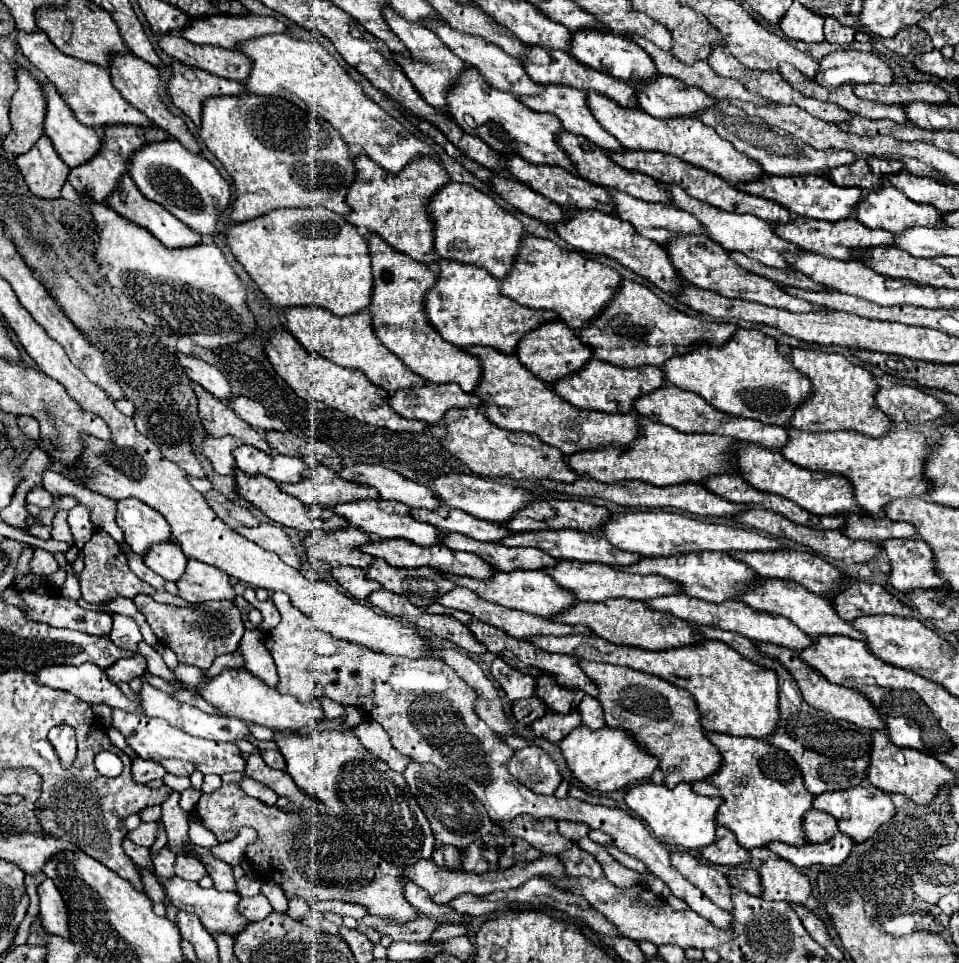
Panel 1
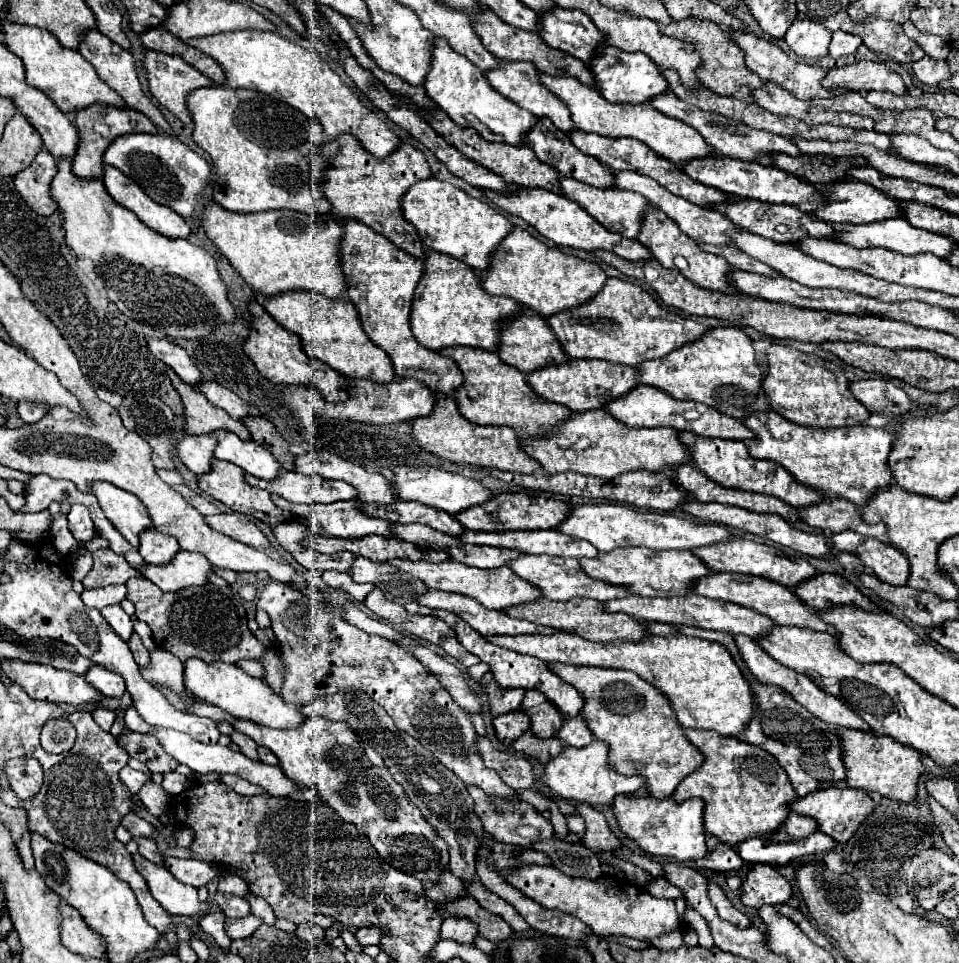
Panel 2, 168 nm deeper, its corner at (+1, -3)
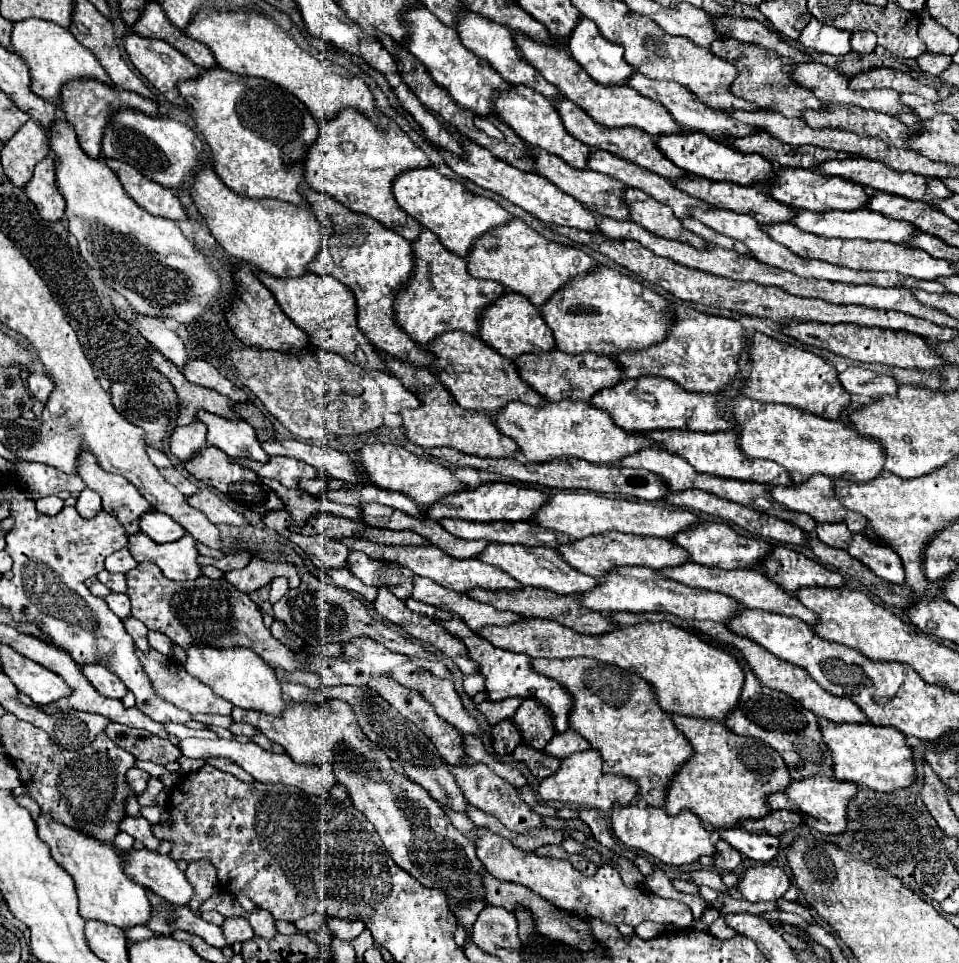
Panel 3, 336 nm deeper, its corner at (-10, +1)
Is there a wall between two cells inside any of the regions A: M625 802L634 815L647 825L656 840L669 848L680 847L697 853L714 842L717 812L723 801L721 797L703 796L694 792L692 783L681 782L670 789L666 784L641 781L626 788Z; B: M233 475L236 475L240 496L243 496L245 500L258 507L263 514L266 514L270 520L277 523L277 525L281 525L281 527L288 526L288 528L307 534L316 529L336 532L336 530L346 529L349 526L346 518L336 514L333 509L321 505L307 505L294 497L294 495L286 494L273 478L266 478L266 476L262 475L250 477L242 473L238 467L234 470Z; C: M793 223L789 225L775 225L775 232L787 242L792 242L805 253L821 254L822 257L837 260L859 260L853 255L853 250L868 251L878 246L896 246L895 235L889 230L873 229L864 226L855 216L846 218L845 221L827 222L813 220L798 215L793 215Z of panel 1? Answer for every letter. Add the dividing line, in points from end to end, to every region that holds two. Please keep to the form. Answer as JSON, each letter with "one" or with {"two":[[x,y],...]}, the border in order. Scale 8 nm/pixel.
{"A":"one","B":"one","C":"one"}

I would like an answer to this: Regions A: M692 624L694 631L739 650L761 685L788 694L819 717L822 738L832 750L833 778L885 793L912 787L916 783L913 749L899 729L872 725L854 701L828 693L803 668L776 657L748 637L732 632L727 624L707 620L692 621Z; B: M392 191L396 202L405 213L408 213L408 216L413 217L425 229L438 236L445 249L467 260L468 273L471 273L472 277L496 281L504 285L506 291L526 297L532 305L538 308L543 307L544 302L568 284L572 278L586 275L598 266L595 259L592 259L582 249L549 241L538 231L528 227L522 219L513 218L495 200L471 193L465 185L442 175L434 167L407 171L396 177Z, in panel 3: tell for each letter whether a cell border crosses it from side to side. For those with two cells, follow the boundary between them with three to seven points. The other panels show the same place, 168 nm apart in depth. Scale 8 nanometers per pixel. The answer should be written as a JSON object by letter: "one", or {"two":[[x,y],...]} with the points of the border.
{"A":{"two":[[819,718],[825,717],[835,722],[868,722]]},"B":{"two":[[513,218],[482,234],[471,246],[467,259]]}}

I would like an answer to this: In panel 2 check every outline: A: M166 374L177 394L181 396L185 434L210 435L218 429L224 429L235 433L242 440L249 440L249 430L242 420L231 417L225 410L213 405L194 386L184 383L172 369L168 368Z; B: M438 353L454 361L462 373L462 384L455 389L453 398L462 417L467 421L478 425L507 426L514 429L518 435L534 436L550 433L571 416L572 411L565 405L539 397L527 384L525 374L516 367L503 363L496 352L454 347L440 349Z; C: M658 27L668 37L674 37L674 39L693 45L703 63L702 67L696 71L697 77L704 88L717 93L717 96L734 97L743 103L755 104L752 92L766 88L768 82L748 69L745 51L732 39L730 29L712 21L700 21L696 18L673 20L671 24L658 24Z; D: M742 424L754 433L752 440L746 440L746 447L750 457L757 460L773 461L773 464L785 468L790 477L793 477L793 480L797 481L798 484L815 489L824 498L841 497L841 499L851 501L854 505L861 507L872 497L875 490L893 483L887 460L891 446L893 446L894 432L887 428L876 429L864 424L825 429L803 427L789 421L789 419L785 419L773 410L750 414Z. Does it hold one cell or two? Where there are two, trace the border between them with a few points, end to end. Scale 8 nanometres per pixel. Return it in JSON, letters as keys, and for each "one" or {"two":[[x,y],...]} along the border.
{"A":"one","B":"one","C":"one","D":"one"}

